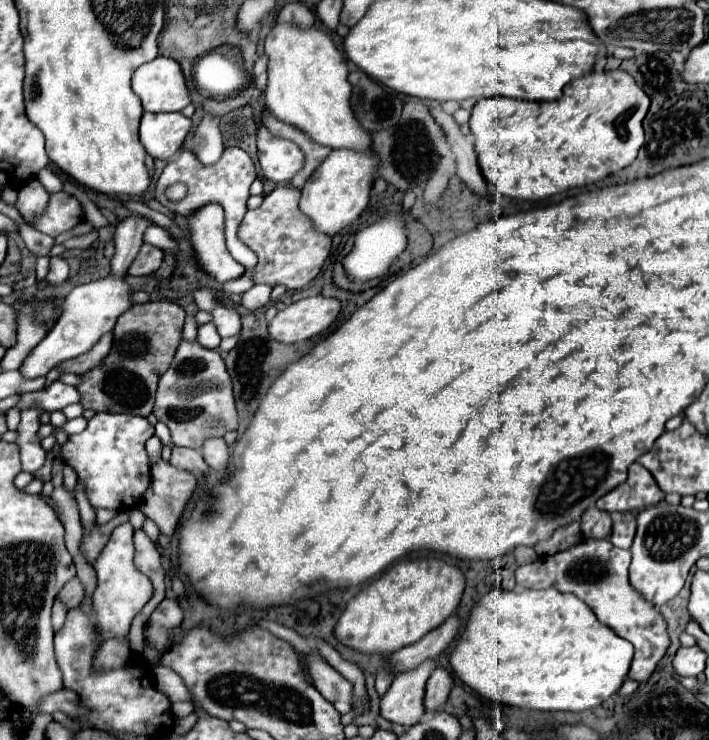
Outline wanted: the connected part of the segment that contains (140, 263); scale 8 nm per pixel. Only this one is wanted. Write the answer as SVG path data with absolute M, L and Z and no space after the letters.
M144 243L131 264L128 274L132 276L147 276L155 272L163 262L163 250L155 248L151 244Z

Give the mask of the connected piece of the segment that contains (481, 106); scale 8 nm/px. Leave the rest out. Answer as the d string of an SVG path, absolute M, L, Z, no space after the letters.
M595 70L587 78L571 80L563 88L563 96L555 102L535 104L503 96L483 98L475 104L473 120L469 120L469 126L475 136L475 150L485 180L509 198L541 200L571 186L591 184L611 172L629 166L645 138L641 122L647 110L647 94L635 86L635 80L627 72Z

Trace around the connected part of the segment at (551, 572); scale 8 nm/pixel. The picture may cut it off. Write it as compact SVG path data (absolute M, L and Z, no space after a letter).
M585 538L583 542L559 554L541 556L539 560L527 566L519 566L515 570L515 578L517 578L517 584L521 584L523 588L549 588L549 582L551 582L553 588L579 596L587 606L591 606L599 622L607 624L611 630L615 630L615 634L619 634L621 638L629 640L635 646L629 678L643 684L655 672L671 640L667 634L667 622L663 614L655 610L655 606L651 606L651 602L647 602L631 586L629 562L631 562L631 552L613 546L609 538L603 538L603 540Z

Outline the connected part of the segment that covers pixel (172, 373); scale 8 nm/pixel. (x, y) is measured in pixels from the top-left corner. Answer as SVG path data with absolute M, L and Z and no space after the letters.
M181 342L171 368L161 376L153 414L159 422L167 424L175 446L201 450L207 438L223 438L225 432L237 430L237 410L233 398L231 378L225 362L217 350Z

